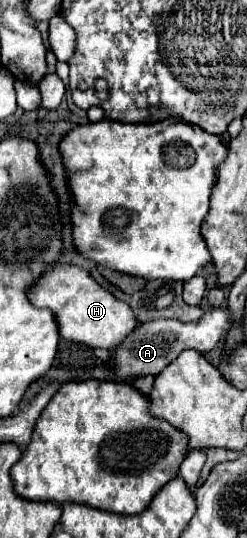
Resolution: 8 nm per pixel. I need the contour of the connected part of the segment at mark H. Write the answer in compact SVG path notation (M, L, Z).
M58 263L58 267L56 265L50 267L42 275L42 279L32 287L30 299L36 307L48 307L54 313L54 317L58 319L60 335L64 339L74 343L84 343L92 349L102 347L114 351L136 329L138 323L128 303L116 299L88 271L76 265Z

